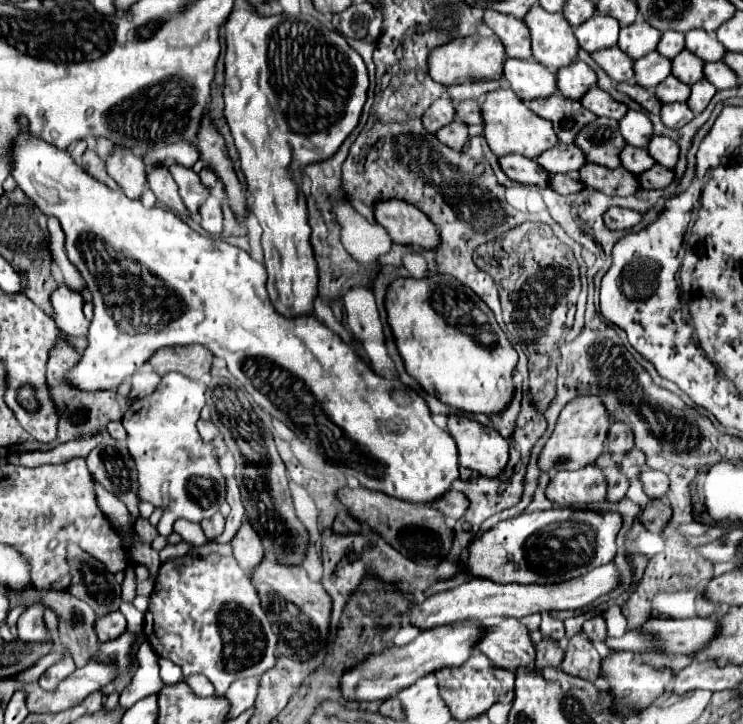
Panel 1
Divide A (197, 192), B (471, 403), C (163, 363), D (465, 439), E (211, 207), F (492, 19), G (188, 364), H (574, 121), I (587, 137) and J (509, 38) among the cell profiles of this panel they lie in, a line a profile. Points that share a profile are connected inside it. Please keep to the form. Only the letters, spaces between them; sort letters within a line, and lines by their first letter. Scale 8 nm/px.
A
B
C G
D
E
F J
H
I

